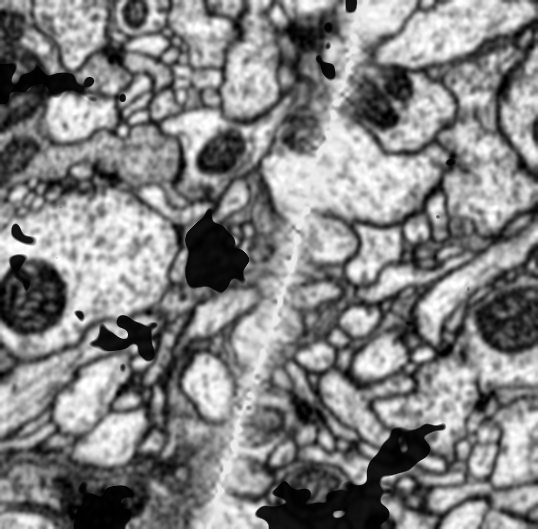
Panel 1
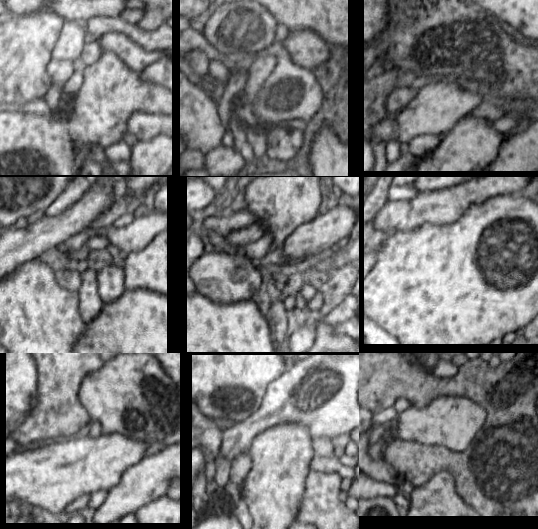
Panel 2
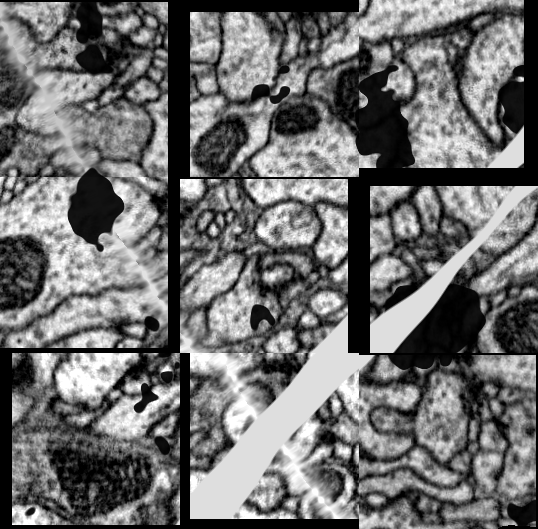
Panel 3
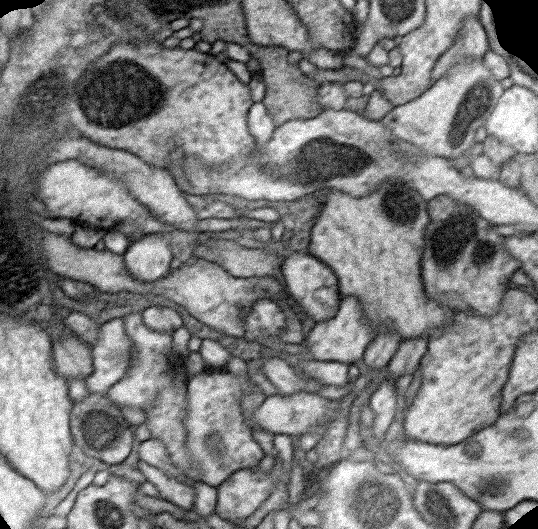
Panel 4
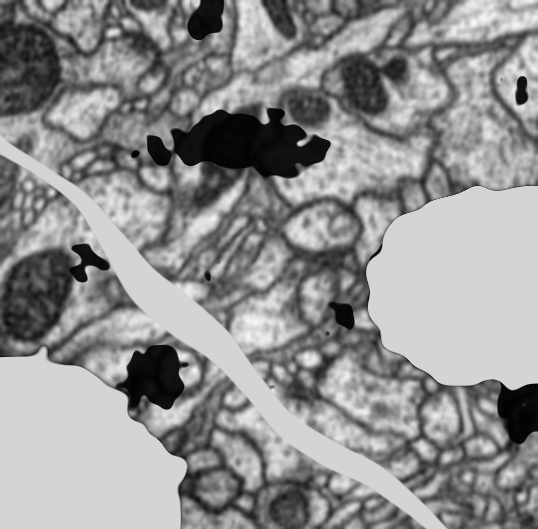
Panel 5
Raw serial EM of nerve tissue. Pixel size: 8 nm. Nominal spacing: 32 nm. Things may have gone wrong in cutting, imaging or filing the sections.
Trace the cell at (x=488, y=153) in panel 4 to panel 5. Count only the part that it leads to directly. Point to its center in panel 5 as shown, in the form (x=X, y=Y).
(x=320, y=5)

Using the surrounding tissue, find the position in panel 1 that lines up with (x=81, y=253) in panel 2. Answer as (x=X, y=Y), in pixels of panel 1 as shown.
(x=447, y=253)

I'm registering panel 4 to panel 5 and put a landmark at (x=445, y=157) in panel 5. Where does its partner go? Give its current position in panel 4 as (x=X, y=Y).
(x=435, y=340)

